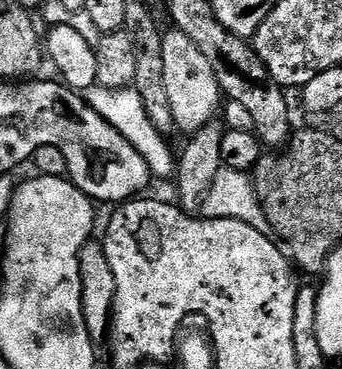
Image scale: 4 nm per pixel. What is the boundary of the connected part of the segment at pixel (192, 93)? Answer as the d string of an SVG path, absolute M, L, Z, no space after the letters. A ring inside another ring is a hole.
M170 29L162 36L162 56L164 57L164 89L168 93L168 102L172 105L174 126L179 132L193 133L201 127L215 122L224 96L218 87L216 73L208 65L208 57L192 45L192 40L176 29Z

